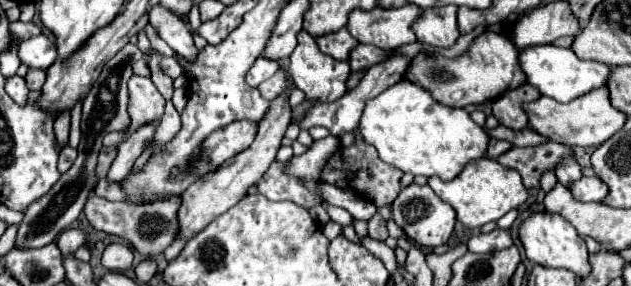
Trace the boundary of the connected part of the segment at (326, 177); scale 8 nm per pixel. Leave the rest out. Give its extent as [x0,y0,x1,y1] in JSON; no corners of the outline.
[319,127,403,209]

